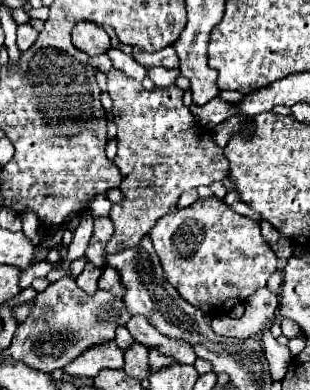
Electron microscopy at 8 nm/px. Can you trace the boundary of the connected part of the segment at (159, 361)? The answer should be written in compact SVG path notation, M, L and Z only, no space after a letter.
M150 350L150 368L152 368L152 372L158 370L158 368L164 368L164 366L170 366L170 364L174 364L174 362L176 362L176 360L166 358L166 356L158 354L156 350Z

